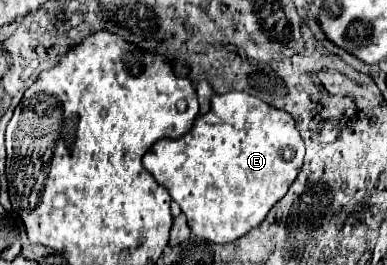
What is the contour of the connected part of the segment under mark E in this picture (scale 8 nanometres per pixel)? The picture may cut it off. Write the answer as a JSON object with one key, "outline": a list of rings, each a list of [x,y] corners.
{"outline":[[[227,92],[211,98],[211,110],[195,118],[191,132],[183,134],[181,138],[165,138],[155,142],[143,156],[143,166],[181,206],[193,236],[213,244],[229,244],[265,220],[269,210],[287,194],[289,186],[297,178],[303,158],[303,138],[287,112],[271,108],[247,92]]]}

